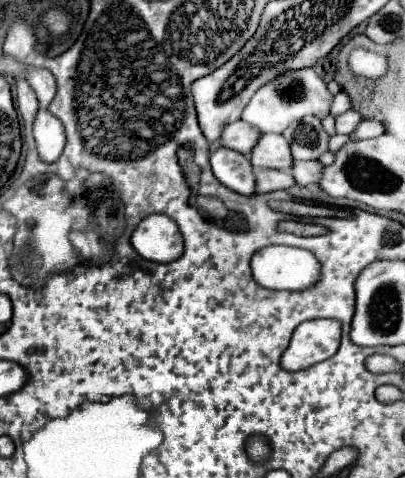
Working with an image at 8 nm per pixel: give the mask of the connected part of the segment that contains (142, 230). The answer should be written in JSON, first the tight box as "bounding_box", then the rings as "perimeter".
{"bounding_box":[131,214,183,262],"perimeter":[[[163,214],[147,216],[131,236],[133,248],[153,262],[177,260],[183,252],[183,238],[177,224]]]}

